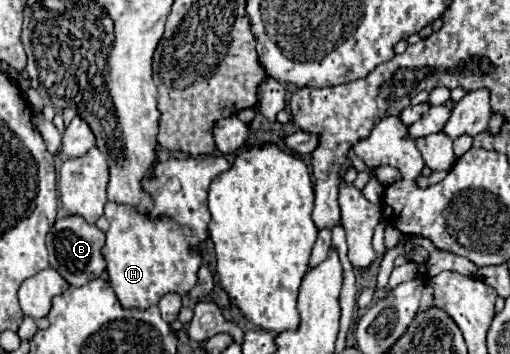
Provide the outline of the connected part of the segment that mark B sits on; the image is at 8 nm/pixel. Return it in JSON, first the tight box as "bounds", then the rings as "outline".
{"bounds":[46,214,106,286],"outline":[[[72,214],[58,218],[50,232],[46,234],[46,246],[50,252],[50,266],[70,284],[70,286],[82,286],[106,270],[106,260],[102,256],[102,246],[104,246],[104,232],[88,224],[82,216]]]}

